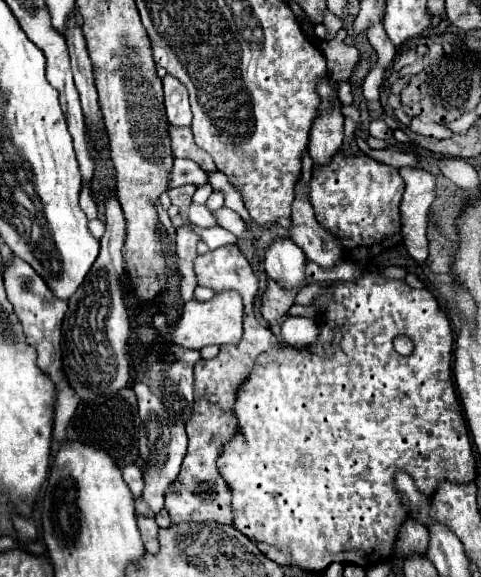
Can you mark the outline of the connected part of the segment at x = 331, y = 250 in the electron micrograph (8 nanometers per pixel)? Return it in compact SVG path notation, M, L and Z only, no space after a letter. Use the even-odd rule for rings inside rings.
M300 179L296 187L294 211L290 215L290 223L292 223L290 237L304 251L306 259L318 263L324 269L330 269L334 263L342 259L342 247L338 245L338 239L326 233L318 225L312 205L304 195L304 183Z

